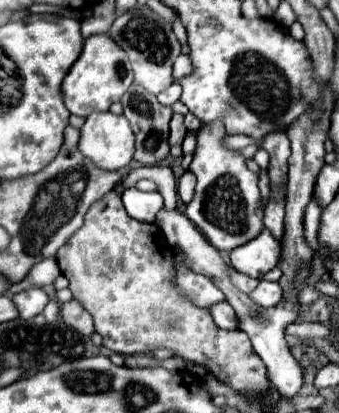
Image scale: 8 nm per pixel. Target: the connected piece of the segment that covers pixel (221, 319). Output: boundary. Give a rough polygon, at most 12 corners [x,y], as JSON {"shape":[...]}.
{"shape":[[228,301],[208,311],[220,329],[236,329],[236,313]]}

